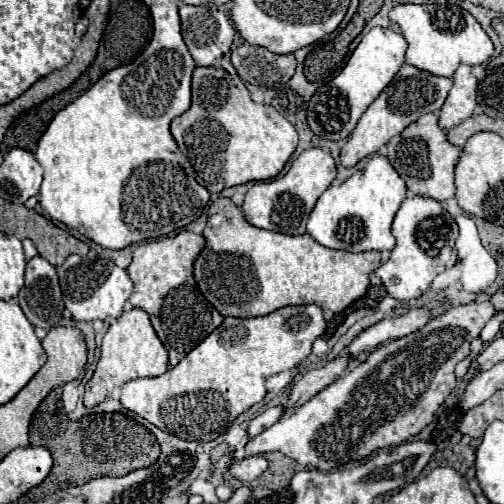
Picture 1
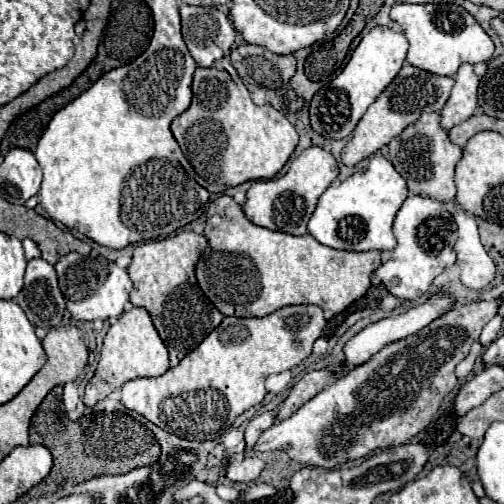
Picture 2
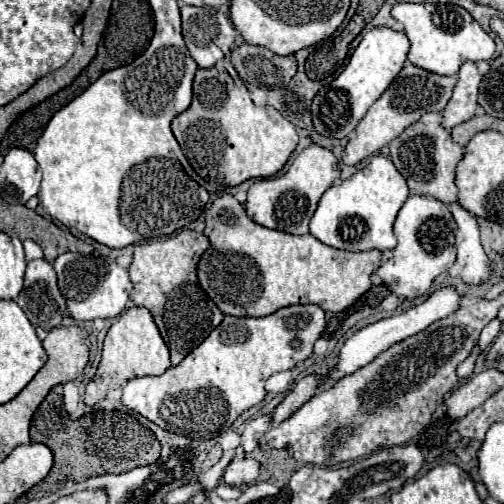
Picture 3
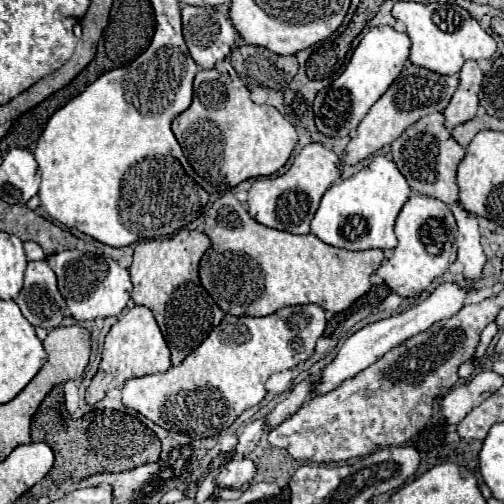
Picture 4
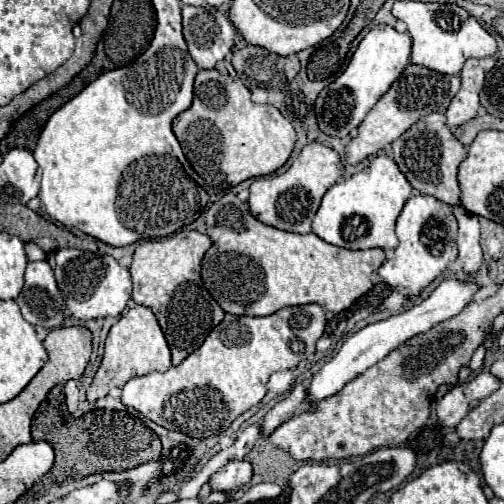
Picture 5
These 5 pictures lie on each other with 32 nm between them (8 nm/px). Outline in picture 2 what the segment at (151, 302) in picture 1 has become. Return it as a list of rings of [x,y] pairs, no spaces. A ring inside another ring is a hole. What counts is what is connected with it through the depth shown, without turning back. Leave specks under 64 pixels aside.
[[[182,230],[176,236],[168,236],[164,240],[138,244],[134,248],[132,264],[128,266],[130,280],[134,282],[130,302],[148,310],[154,328],[170,352],[170,366],[176,366],[224,320],[216,306],[202,294],[194,276],[196,260],[200,258],[206,244],[208,242],[204,234]]]

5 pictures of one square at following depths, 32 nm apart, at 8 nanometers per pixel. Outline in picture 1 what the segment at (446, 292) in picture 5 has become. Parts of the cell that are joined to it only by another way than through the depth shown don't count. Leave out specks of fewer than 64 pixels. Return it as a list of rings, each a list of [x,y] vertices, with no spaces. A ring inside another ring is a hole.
[[[414,308],[414,310],[410,310],[408,314],[404,314],[400,318],[382,320],[382,322],[370,326],[368,330],[364,330],[358,338],[354,338],[354,342],[348,348],[348,354],[352,358],[364,358],[364,352],[374,350],[384,340],[400,338],[400,336],[406,336],[406,334],[422,328],[430,318],[432,316],[426,308]]]

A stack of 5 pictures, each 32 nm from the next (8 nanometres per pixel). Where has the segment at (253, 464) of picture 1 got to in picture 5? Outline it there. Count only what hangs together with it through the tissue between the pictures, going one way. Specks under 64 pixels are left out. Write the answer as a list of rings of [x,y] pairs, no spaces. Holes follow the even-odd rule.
[[[230,460],[226,466],[222,466],[212,478],[212,490],[220,490],[220,492],[230,492],[230,490],[238,490],[242,486],[246,486],[252,478],[254,470],[252,464],[248,460]]]

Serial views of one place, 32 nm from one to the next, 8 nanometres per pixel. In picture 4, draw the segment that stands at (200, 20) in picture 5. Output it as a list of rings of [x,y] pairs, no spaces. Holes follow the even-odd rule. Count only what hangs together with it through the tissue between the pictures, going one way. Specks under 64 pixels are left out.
[[[184,4],[182,6],[182,30],[184,30],[184,40],[190,50],[190,56],[202,68],[212,68],[218,60],[224,60],[224,56],[228,56],[228,52],[232,50],[234,38],[236,38],[236,28],[232,26],[230,18],[212,6],[198,8],[198,6]]]

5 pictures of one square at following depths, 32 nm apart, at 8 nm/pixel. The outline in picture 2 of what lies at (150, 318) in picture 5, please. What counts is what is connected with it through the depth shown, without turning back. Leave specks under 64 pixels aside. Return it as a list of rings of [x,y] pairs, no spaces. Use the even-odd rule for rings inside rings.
[[[132,308],[132,310],[124,312],[108,328],[108,332],[104,336],[98,368],[96,368],[92,380],[86,384],[84,404],[92,408],[96,402],[104,400],[112,390],[120,388],[128,380],[142,378],[142,376],[162,376],[168,368],[170,368],[168,350],[166,350],[164,342],[160,340],[148,312],[144,308]]]

